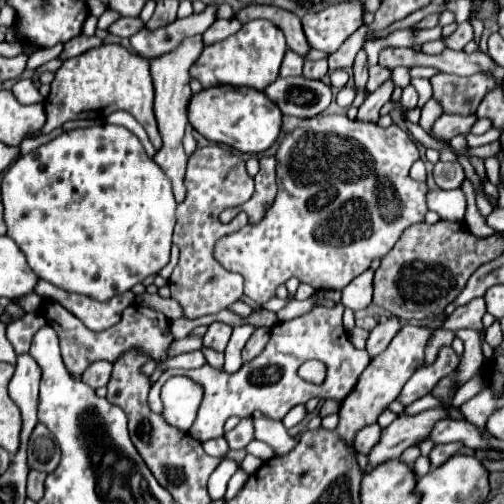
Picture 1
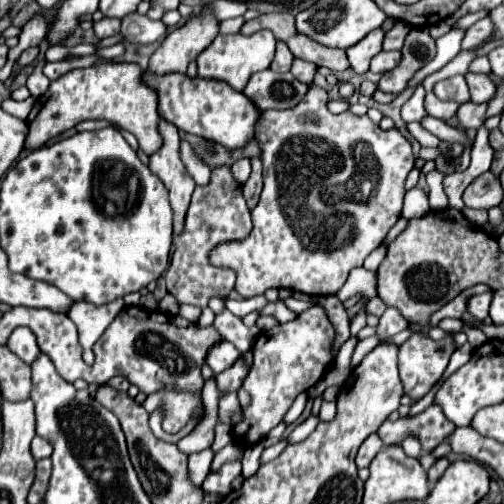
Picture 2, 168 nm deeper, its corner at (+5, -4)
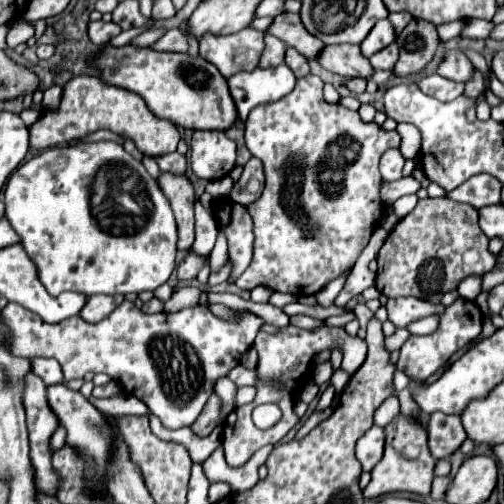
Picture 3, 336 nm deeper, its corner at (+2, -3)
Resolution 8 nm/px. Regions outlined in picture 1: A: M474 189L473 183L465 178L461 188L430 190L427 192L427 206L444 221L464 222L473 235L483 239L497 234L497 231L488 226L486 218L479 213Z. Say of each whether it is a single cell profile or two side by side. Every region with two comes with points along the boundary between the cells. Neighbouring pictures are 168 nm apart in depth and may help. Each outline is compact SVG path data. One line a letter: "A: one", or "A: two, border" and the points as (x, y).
A: two, border (461, 188), (466, 201), (464, 221)

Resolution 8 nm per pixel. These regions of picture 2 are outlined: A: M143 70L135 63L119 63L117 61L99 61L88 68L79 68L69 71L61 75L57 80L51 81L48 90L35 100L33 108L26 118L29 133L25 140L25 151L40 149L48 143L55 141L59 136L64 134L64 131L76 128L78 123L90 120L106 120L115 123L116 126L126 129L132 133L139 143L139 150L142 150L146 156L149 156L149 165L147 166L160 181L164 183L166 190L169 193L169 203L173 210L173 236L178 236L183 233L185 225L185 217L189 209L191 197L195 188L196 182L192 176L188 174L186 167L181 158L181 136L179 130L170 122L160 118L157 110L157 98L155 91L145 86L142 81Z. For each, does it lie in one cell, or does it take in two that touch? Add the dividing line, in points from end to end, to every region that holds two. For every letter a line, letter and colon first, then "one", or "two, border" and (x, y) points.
A: two, border (160, 118), (158, 131), (163, 142), (161, 147), (149, 156)

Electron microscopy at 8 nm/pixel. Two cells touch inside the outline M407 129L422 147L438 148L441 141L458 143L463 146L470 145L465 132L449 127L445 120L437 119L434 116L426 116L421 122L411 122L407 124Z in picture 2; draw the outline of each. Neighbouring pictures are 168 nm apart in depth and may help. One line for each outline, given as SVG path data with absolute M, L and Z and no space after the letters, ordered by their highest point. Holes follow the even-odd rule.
M426 116L424 120L421 120L422 126L430 133L436 135L441 141L447 141L448 143L458 143L463 146L470 145L469 138L465 132L460 132L449 127L445 120L437 119L434 116Z
M411 122L410 124L407 124L407 129L422 147L438 148L438 145L441 143L441 140L438 139L436 135L426 130L421 122Z

